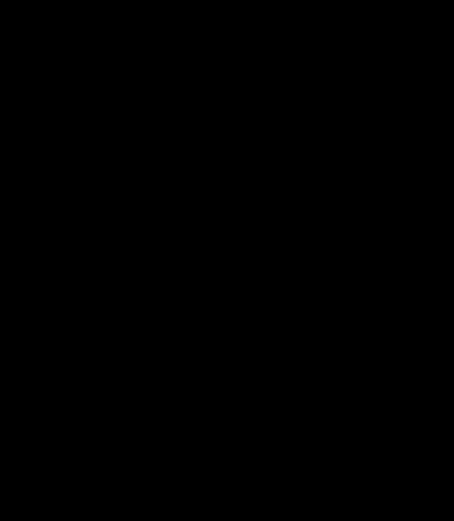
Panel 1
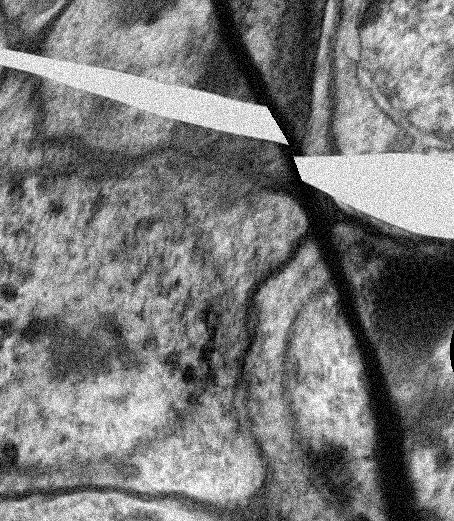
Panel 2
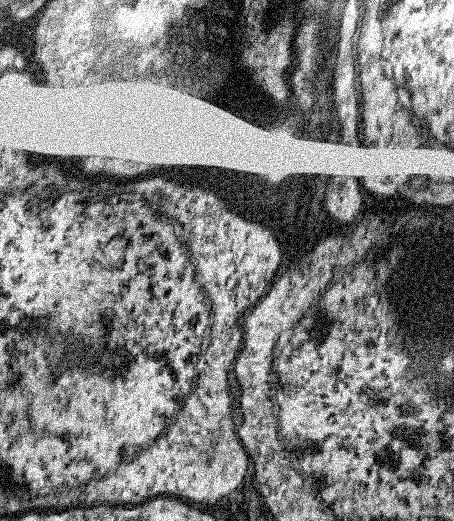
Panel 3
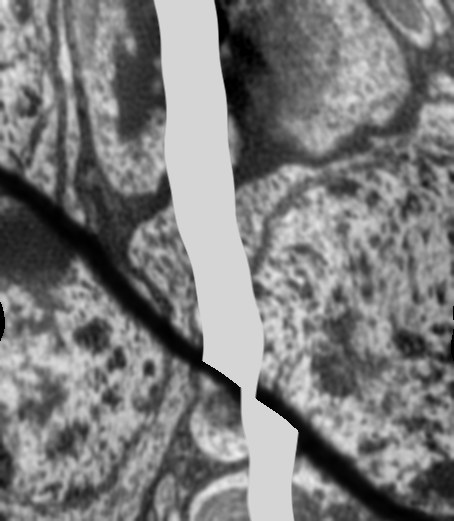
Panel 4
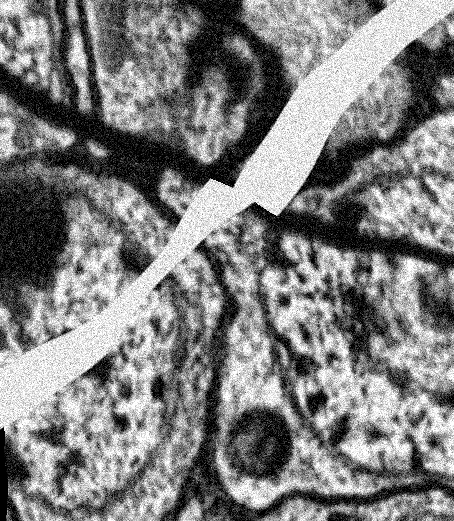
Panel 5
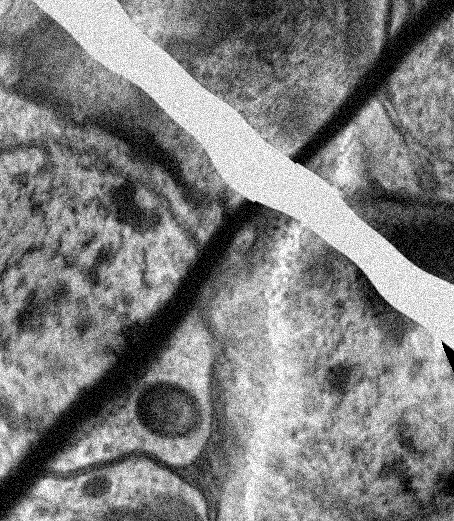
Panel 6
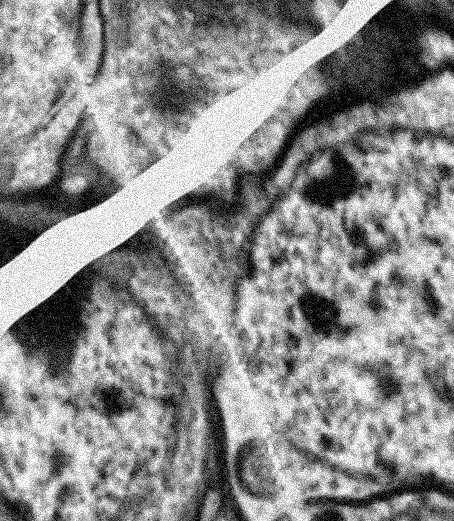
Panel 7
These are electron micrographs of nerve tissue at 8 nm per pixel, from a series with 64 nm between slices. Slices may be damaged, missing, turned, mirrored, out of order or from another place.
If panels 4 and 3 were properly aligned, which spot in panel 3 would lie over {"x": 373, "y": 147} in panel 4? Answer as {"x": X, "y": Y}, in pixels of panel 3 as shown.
{"x": 77, "y": 169}

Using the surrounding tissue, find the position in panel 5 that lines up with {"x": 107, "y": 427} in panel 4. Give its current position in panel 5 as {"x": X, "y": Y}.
{"x": 119, "y": 452}

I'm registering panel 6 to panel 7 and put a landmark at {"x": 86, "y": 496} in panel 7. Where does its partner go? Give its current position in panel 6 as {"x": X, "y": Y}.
{"x": 375, "y": 471}

